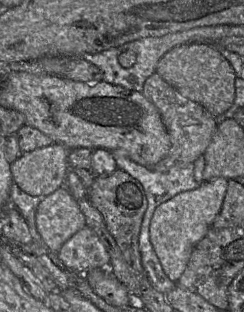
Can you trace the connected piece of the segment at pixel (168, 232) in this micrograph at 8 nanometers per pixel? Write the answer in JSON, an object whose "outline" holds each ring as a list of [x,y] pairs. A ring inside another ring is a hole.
{"outline":[[[228,179],[203,181],[196,189],[181,192],[155,209],[150,223],[150,242],[167,277],[177,283],[191,253],[202,240],[222,208]]]}

